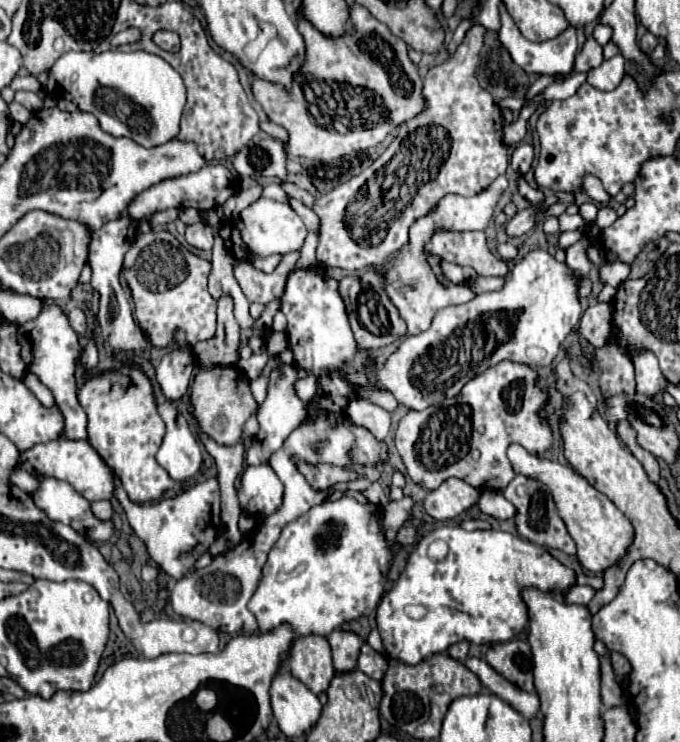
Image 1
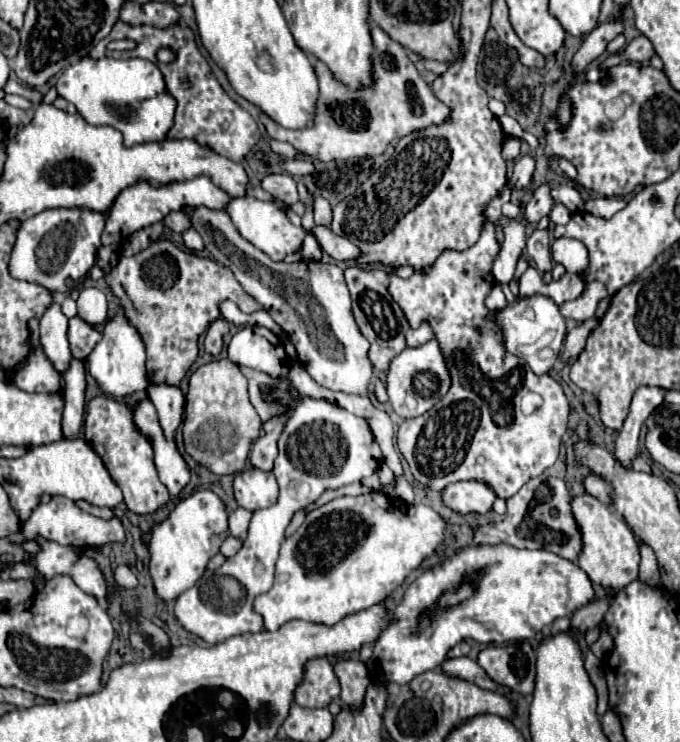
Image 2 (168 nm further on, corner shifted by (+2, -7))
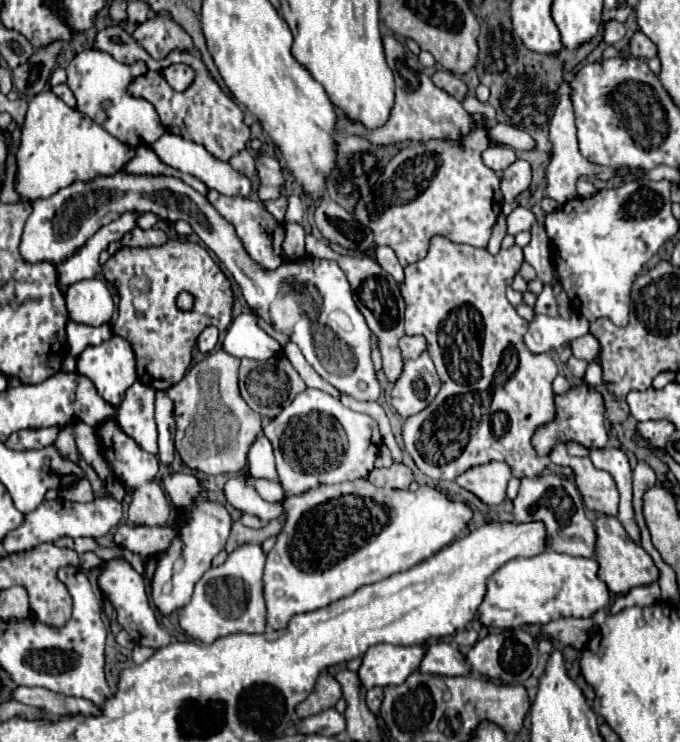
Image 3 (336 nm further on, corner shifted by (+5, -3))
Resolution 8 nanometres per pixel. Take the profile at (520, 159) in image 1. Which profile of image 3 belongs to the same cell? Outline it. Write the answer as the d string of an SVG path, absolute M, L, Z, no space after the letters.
M515 160L501 178L501 194L505 202L513 202L531 184L531 166L525 160Z

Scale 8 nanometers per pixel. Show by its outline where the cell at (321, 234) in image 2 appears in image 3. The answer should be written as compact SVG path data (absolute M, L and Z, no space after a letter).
M379 246L375 252L375 260L381 264L385 272L389 272L397 284L403 284L403 266L399 264L395 252L389 246Z

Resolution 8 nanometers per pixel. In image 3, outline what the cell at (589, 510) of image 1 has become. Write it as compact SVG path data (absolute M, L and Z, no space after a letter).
M601 516L595 522L597 530L597 562L599 562L599 576L609 586L613 594L627 594L635 586L649 586L657 582L659 570L653 564L653 558L629 538L623 524L613 516Z

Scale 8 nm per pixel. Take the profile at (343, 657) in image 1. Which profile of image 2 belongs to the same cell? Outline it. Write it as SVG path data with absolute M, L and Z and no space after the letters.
M340 658L334 664L334 672L340 680L342 702L350 708L360 708L366 686L370 684L370 674L368 674L366 664L362 660L354 660L354 658Z

